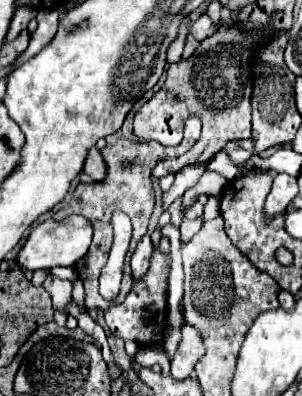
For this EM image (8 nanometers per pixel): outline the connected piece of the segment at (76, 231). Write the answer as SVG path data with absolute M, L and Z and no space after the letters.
M68 216L64 222L54 222L52 218L48 218L46 222L38 224L32 230L28 242L18 252L16 262L32 272L40 268L50 270L54 266L74 266L88 252L90 242L92 242L92 226L88 224L88 220L84 220L84 216Z

